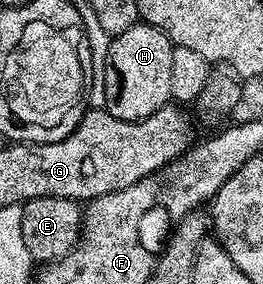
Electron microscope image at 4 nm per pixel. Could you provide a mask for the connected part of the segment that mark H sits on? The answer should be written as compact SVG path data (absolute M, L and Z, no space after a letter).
M142 20L133 28L125 28L125 32L114 35L109 44L108 56L105 57L105 109L117 120L139 122L145 116L153 116L162 106L172 101L169 88L169 72L173 68L173 52L175 46L157 28Z

